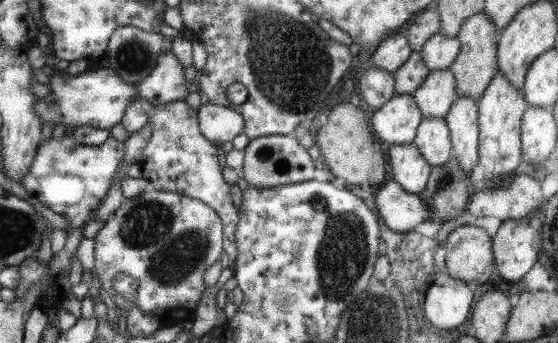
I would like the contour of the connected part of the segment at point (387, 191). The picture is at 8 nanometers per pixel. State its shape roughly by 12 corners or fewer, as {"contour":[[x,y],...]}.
{"contour":[[394,181],[377,187],[376,212],[396,233],[428,220],[420,196]]}

